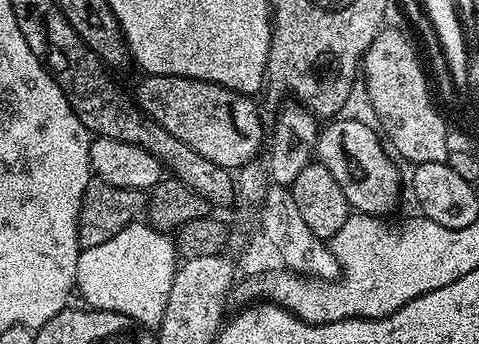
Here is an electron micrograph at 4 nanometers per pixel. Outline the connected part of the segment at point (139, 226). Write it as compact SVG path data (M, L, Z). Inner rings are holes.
M135 221L107 242L82 249L75 285L88 307L123 313L146 328L157 328L173 286L179 255L174 239L148 223Z

